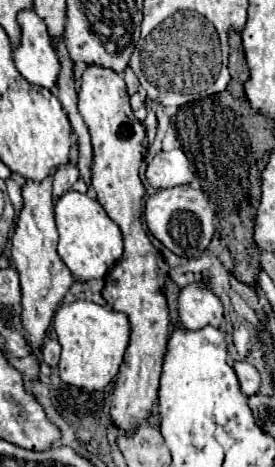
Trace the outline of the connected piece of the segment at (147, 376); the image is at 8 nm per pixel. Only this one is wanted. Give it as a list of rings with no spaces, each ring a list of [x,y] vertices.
[[[84,69],[82,87],[78,93],[78,109],[92,137],[92,187],[108,217],[120,227],[124,239],[124,253],[108,273],[102,297],[114,311],[128,315],[130,321],[130,343],[116,377],[110,415],[120,431],[132,433],[152,415],[152,405],[158,401],[162,361],[170,335],[170,315],[164,295],[166,275],[158,265],[156,247],[142,229],[142,197],[146,191],[138,171],[142,165],[142,145],[146,131],[130,109],[122,75],[114,73],[112,69]]]

